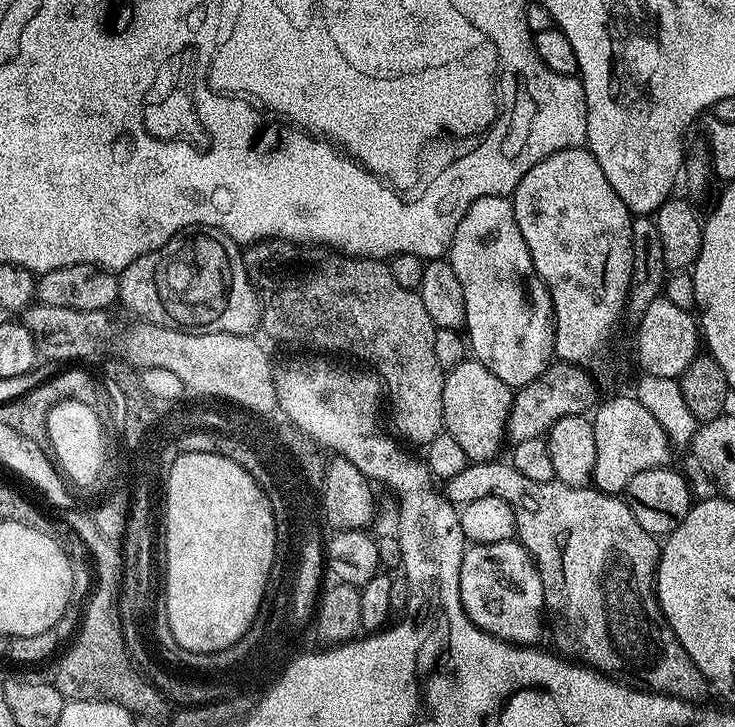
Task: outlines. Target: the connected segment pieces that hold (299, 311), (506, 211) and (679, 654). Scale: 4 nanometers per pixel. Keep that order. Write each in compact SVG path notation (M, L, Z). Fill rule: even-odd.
M257 242L243 249L244 265L248 271L248 277L252 279L252 286L256 289L256 295L260 297L260 322L259 327L264 328L268 336L273 336L276 340L281 340L284 344L298 344L304 346L308 341L316 340L319 344L327 344L328 348L360 348L364 356L372 356L380 368L384 368L384 373L388 376L388 384L392 384L393 393L396 395L397 416L399 416L400 428L407 432L405 441L409 445L420 444L427 446L438 434L444 431L444 411L442 410L442 390L444 389L444 377L446 370L438 366L438 358L434 354L434 334L437 327L432 323L430 314L426 314L426 306L422 306L422 298L419 291L411 292L406 290L406 286L398 286L394 282L394 274L390 274L388 264L382 260L370 260L367 258L357 258L354 256L345 256L343 254L324 254L328 256L315 256L315 251L301 250L297 245L291 242Z
M487 196L475 200L462 222L458 222L446 258L454 266L454 274L458 274L458 282L462 282L462 294L466 298L466 340L471 355L513 390L534 382L534 378L553 363L556 324L552 320L550 294L536 275L530 250L526 250L526 238L522 238L522 230L518 230L518 222L514 222L511 199Z
M497 458L495 460L469 462L462 470L462 474L454 474L454 478L446 481L446 495L453 504L463 506L470 499L468 488L476 488L472 490L478 490L479 495L493 495L510 502L510 506L514 510L514 518L516 519L516 536L519 543L523 544L525 550L536 561L536 568L539 570L542 578L546 620L547 623L552 623L552 640L556 643L557 648L555 648L555 651L577 664L587 665L587 667L593 668L595 672L600 672L611 680L618 680L620 683L627 684L633 688L651 690L659 692L661 696L673 696L679 700L689 702L703 701L700 699L703 698L704 691L706 693L709 691L710 685L705 680L702 670L698 670L698 666L694 666L690 654L686 654L686 650L682 650L682 642L678 642L674 630L670 630L670 626L662 614L660 603L656 597L656 563L660 561L661 545L658 543L657 537L651 536L646 530L642 530L642 526L638 526L638 518L634 518L628 501L611 492L600 492L595 486L575 488L574 486L561 484L557 479L550 482L533 482L531 478L525 478L523 474L518 474L518 470L514 470L514 466L510 462L504 461L503 464L502 461L503 459Z

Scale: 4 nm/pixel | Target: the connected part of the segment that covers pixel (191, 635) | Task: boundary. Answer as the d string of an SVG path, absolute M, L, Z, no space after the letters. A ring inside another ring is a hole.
M217 452L182 453L170 468L168 476L167 492L164 500L164 519L166 528L165 556L168 559L167 572L165 574L165 606L170 630L177 640L177 649L185 653L220 652L220 644L238 642L248 628L255 622L260 613L260 605L265 603L268 589L271 566L276 556L276 530L275 518L271 510L271 504L266 494L260 489L260 483L249 474L238 462L221 456Z

